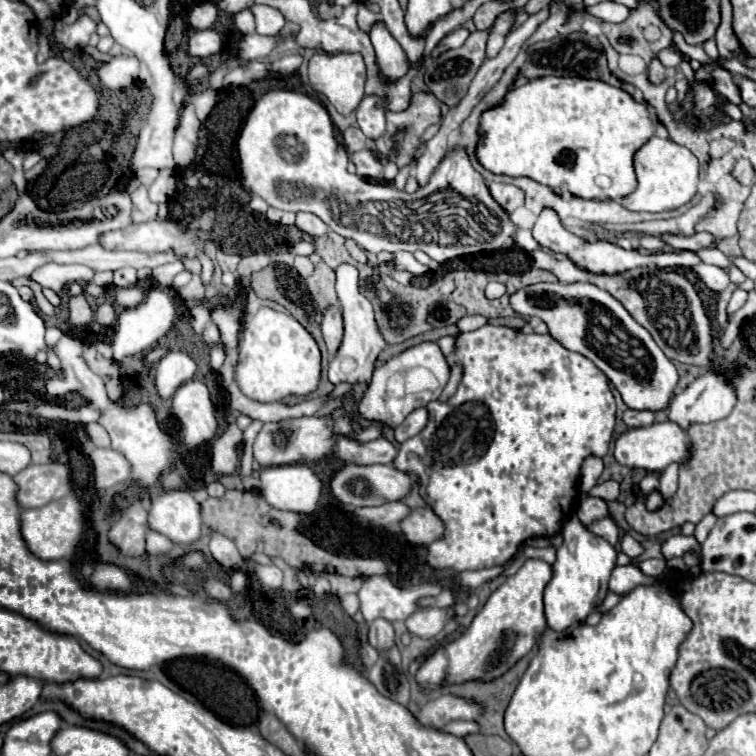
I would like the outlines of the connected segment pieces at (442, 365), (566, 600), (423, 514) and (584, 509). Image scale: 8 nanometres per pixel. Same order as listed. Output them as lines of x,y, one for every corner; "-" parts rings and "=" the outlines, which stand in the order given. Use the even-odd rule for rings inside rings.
438,343
414,345
406,351
402,351
400,355
388,359
374,371
372,381
370,381
364,397
358,403
358,413
366,419
380,421
390,427
398,427
408,417
408,413
438,399
444,385
448,383
448,377
450,377
450,365
448,365
442,349
438,347
-
406,377
418,377
416,383
432,383
432,389
426,389
426,391
416,389
416,393
412,393
406,385
=
578,519
570,521
564,521
562,525
564,543
556,551
556,561
552,563
552,579
544,589
546,621
554,631
566,631
568,627
584,623
586,617
604,601
608,593
608,579
616,567
618,555
608,541
588,531
=
414,509
408,519
404,519
404,527
400,527
404,537
414,545
430,545
444,535
442,519
430,509
=
586,497
578,509
578,519
588,527
594,521
608,517
608,505
600,497

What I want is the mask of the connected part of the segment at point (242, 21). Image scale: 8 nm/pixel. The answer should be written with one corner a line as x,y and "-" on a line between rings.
242,11
238,15
234,15
234,27
243,36
255,33
255,19
250,11

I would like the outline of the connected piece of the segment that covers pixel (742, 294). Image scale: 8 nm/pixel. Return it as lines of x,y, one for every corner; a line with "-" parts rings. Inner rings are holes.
742,289
734,291
734,295
732,295
732,299
730,299
728,307
726,307
726,313
728,313
728,319
732,317
732,313
734,313
734,311
738,311
738,309
740,309
740,307
744,305
746,297
748,297
748,293
746,293
746,291
742,291

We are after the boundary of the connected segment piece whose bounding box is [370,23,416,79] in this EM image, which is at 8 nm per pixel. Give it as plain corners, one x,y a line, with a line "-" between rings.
374,25
370,31
370,39
376,51
376,63
380,65
382,75
396,79
396,73
406,73
408,69
414,67
416,63
408,63
408,59
404,59
404,51
400,51
400,45
396,43
396,39
392,39
392,35
388,35
384,25

